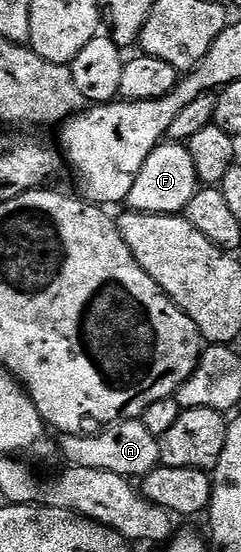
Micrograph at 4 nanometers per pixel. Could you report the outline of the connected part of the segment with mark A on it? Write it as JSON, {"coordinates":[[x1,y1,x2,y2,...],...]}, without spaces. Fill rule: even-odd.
{"coordinates":[[127,418,121,422,107,425,99,434,86,434,79,432,67,434,60,442,60,454,67,458,70,466,80,468,96,468,97,470,107,470,116,472,116,476,131,480,141,480,147,474,158,469,160,465,160,444,158,438,144,428,141,420]]}

